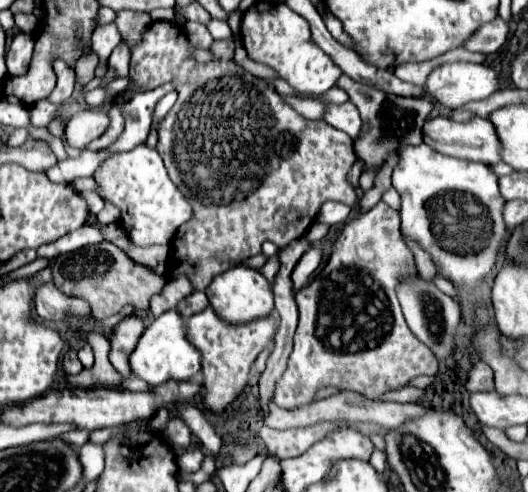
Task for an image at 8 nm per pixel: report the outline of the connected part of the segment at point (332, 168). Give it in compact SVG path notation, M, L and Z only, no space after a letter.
M152 22L142 40L130 48L130 78L136 92L148 92L172 82L178 100L172 112L158 124L158 154L164 160L168 176L192 206L192 218L184 222L172 242L174 272L186 272L196 290L204 290L214 276L250 256L260 254L260 246L270 240L278 248L288 246L294 238L306 234L316 220L320 206L328 200L354 206L356 190L350 188L346 174L354 164L354 146L348 134L316 120L306 120L292 110L276 88L246 70L234 60L232 40L214 40L210 46L212 60L200 64L194 60L194 46L184 28L176 22Z

